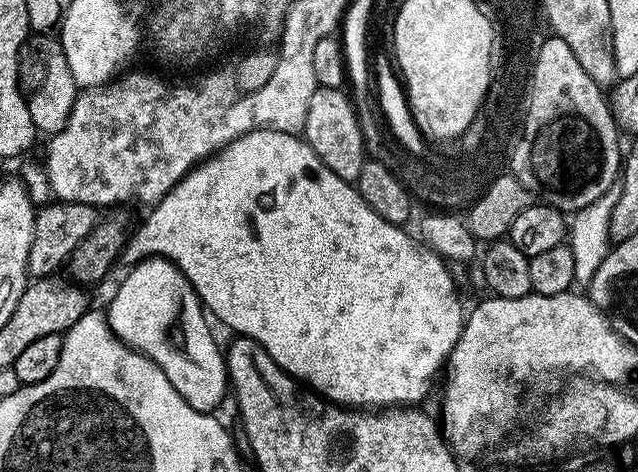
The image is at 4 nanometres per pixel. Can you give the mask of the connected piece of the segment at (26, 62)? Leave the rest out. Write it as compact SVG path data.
M31 33L27 37L18 53L18 85L22 87L35 131L43 130L46 136L58 132L68 120L80 87L72 80L72 68L68 68L61 41L53 33Z

